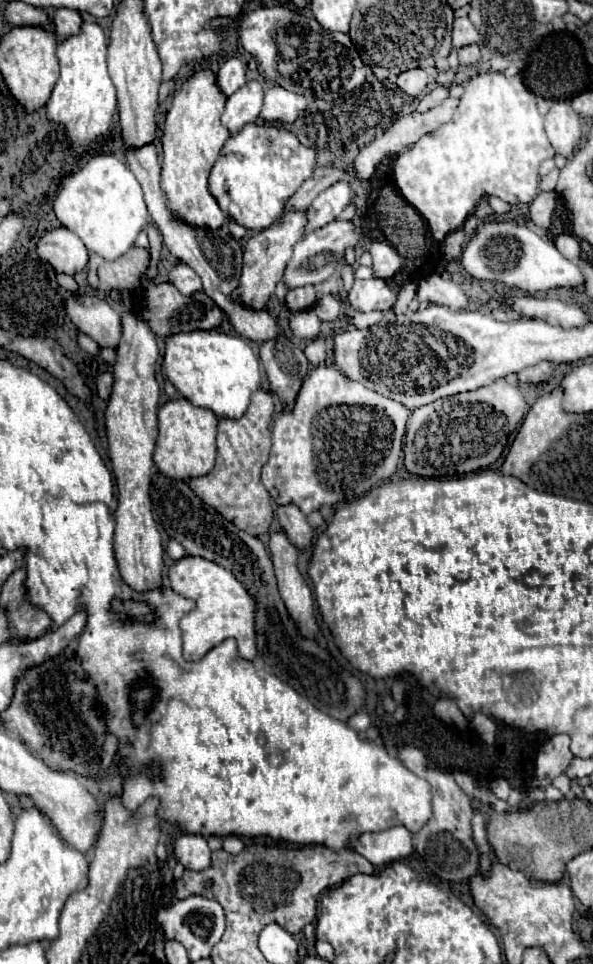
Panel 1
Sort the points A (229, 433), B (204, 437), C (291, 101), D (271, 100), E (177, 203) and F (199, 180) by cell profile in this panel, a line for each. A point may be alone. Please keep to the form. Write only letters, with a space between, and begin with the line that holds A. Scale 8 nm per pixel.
A
B
C D
E F

